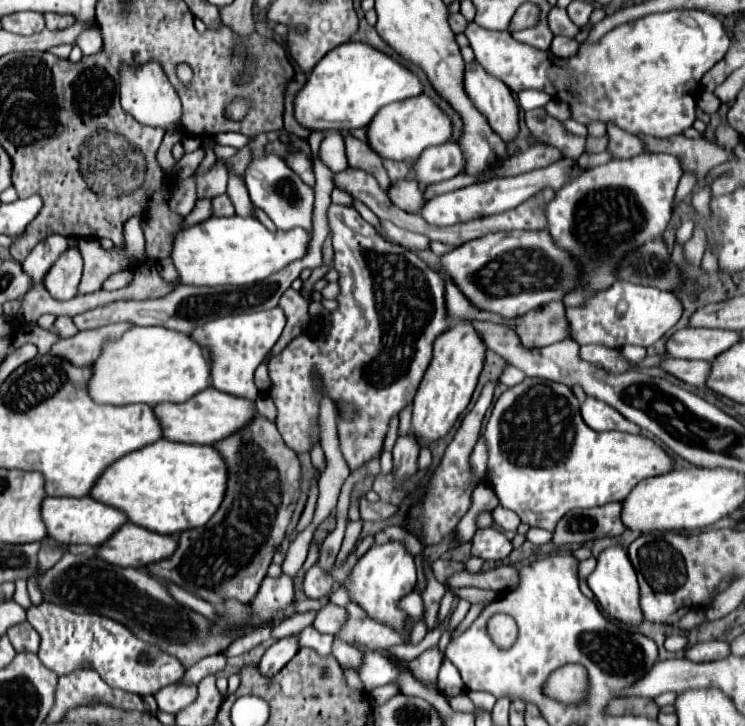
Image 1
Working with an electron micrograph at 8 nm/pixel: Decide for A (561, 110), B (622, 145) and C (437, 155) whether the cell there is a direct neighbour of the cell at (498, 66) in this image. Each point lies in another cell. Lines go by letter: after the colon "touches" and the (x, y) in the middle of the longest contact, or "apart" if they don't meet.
A: touches (564, 102)
B: touches (622, 128)
C: apart

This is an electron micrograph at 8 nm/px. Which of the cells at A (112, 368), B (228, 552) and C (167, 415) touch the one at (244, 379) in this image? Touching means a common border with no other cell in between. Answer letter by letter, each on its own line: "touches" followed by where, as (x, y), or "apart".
A: touches (206, 355)
B: apart
C: touches (232, 394)

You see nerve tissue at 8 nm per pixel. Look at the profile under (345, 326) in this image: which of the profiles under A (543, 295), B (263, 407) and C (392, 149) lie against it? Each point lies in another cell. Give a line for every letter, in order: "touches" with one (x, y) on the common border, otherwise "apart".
A: touches (440, 272)
B: touches (274, 405)
C: apart

